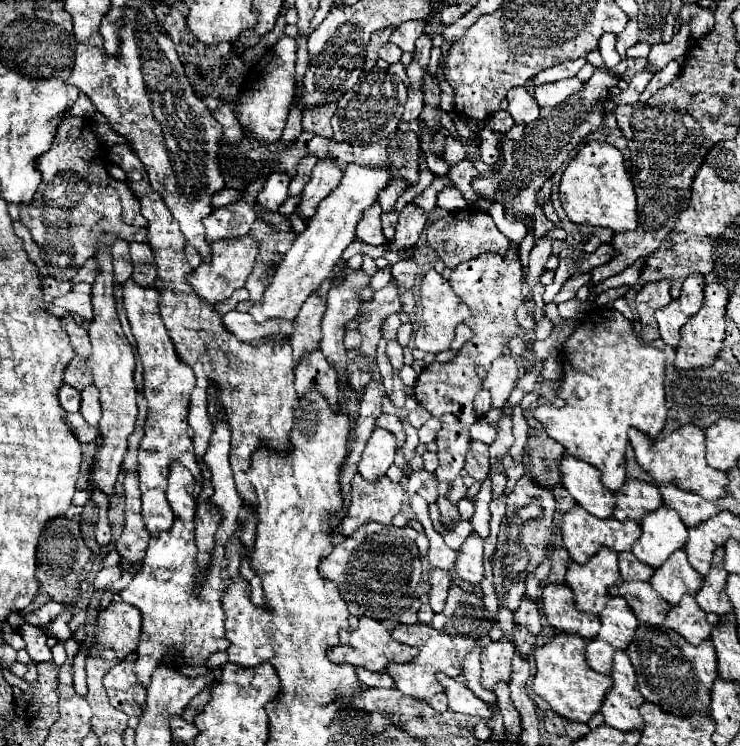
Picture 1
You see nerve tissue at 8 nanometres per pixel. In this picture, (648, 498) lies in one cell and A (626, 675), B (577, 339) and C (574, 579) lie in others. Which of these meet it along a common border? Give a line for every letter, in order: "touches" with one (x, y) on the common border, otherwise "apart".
A: apart
B: touches (621, 486)
C: apart

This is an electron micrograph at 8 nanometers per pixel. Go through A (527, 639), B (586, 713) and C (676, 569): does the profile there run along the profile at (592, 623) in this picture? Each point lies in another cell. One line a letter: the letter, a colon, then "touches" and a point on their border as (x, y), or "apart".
A: apart
B: touches (572, 633)
C: apart

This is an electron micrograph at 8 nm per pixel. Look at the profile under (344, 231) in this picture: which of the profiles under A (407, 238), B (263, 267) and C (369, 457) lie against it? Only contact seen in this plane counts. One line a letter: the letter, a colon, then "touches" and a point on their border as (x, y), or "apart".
A: apart
B: touches (274, 271)
C: apart

